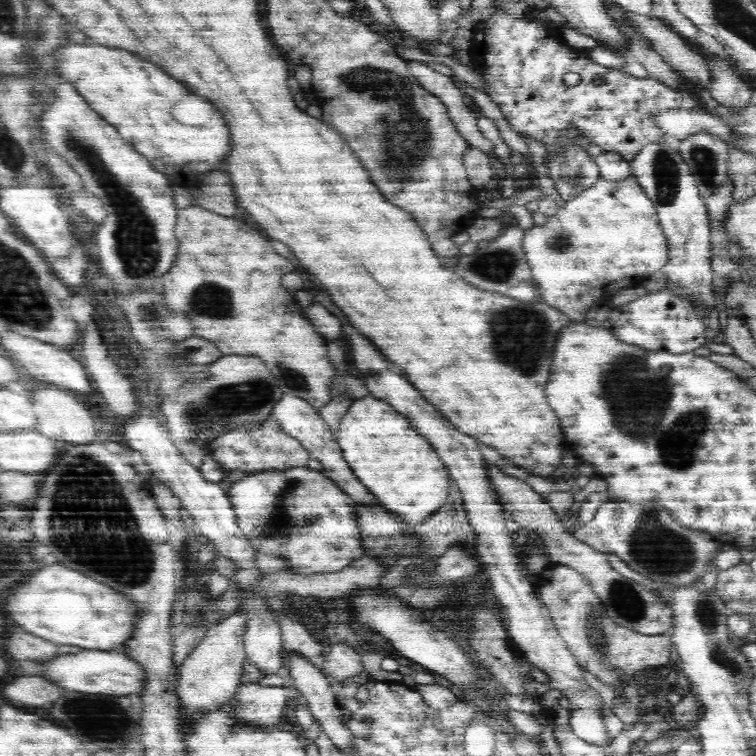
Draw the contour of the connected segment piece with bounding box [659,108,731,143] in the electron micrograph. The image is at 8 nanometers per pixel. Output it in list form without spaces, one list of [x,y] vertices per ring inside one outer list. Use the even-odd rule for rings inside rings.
[[[685,108],[677,113],[661,114],[659,122],[675,142],[701,129],[718,135],[725,143],[728,143],[731,138],[729,128],[725,127],[724,122],[720,122],[717,116],[711,115],[708,111],[690,111]]]

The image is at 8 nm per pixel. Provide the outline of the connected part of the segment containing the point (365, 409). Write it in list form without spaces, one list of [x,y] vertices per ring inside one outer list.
[[[368,394],[356,399],[336,430],[338,445],[356,478],[382,508],[404,523],[417,526],[446,504],[448,472],[428,440],[414,432],[410,420],[387,401]]]

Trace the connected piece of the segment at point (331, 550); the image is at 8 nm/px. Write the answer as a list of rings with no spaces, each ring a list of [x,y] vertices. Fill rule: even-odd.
[[[294,467],[273,476],[246,477],[232,486],[232,495],[231,504],[240,528],[257,552],[283,554],[289,558],[296,574],[342,570],[362,557],[362,547],[358,546],[358,525],[354,522],[354,513],[350,512],[353,500],[321,470]]]

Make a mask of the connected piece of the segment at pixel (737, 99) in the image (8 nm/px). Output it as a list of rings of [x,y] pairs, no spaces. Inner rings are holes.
[[[706,53],[712,64],[714,82],[711,84],[711,96],[717,102],[732,107],[748,106],[751,89],[741,80],[741,75],[734,71],[724,58]]]

